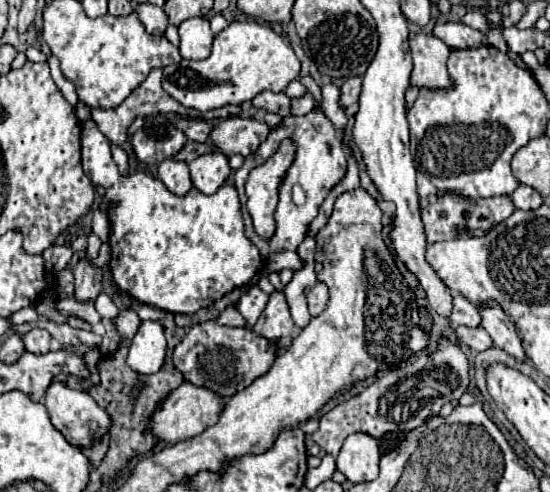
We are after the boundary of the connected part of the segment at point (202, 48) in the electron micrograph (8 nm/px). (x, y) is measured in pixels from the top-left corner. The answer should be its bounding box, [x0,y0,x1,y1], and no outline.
[180,17,214,59]

